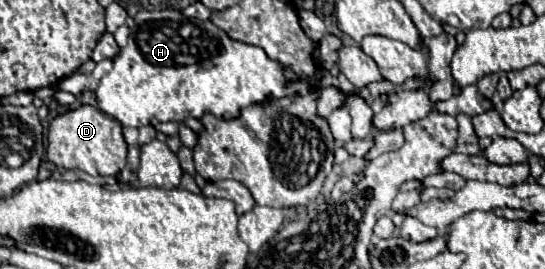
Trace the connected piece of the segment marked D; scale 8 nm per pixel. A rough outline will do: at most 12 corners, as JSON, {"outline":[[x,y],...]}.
{"outline":[[89,104],[49,124],[47,158],[65,170],[117,176],[121,124]]}

